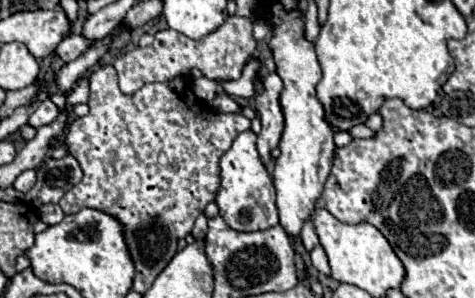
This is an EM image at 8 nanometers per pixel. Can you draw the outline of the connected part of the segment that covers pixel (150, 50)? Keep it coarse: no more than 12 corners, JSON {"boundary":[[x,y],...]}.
{"boundary":[[230,16],[202,40],[162,30],[114,60],[120,90],[198,68],[238,78],[256,50],[252,22]]}

